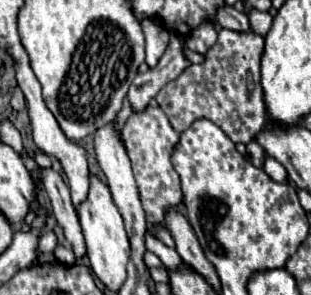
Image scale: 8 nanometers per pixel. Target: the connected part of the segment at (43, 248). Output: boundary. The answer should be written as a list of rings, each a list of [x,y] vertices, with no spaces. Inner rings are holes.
[[[46,231],[46,233],[42,233],[42,237],[40,237],[38,251],[40,251],[40,253],[52,253],[54,247],[56,247],[56,243],[58,243],[58,239],[56,239],[54,231]]]

